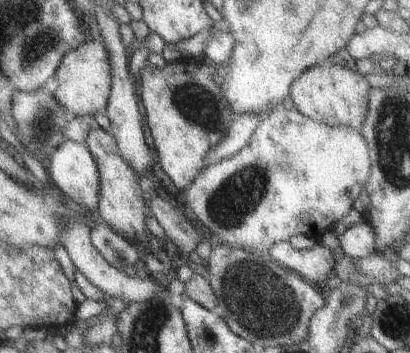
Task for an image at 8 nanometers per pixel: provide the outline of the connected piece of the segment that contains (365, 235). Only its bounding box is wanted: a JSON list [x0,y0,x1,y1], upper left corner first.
[338,219,375,258]

